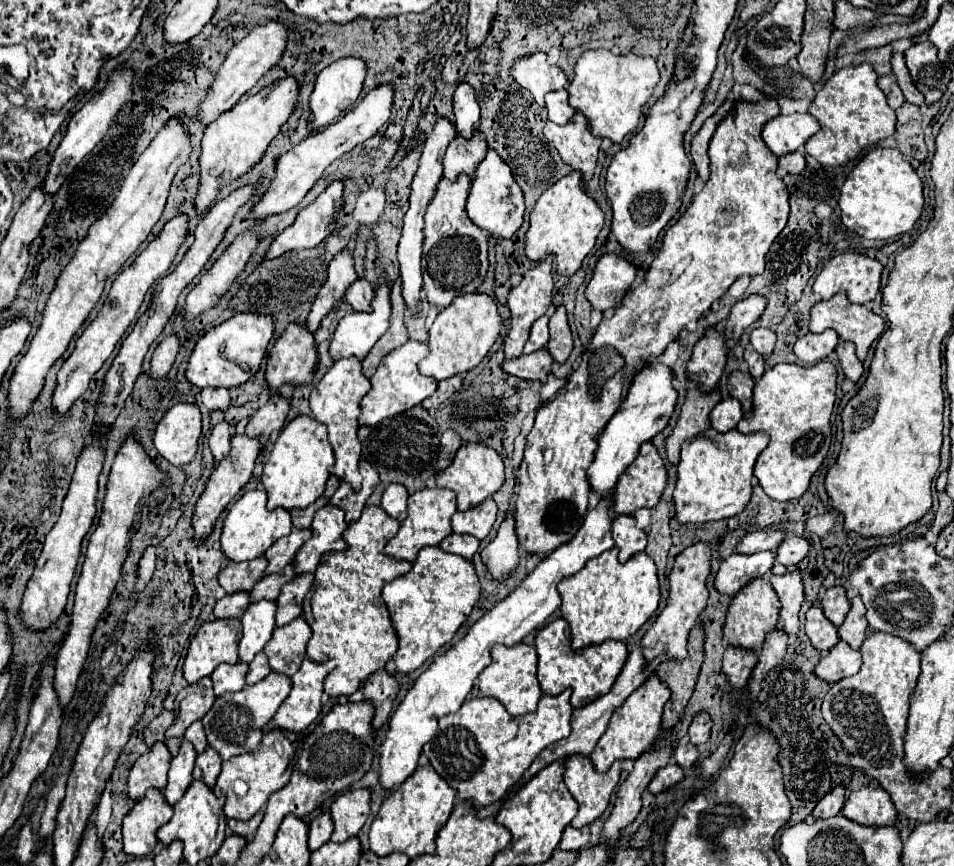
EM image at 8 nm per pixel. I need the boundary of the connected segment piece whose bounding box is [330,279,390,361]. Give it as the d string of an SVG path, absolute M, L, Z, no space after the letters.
M382 279L382 285L374 295L370 313L350 313L340 319L330 343L332 361L344 357L358 357L358 361L362 361L374 347L374 343L386 333L388 317L390 287L386 285L386 279Z

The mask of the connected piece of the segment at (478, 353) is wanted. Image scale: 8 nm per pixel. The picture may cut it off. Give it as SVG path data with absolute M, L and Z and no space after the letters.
M480 293L456 297L446 309L440 311L428 335L430 335L428 337L430 355L418 363L422 375L430 375L442 381L458 373L460 375L468 373L486 357L488 349L494 345L494 341L500 335L500 315L494 299L490 295L480 295Z

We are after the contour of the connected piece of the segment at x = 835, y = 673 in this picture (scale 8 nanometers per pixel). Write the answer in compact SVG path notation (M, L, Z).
M840 641L840 643L836 643L830 649L828 655L824 655L820 659L820 663L816 665L816 671L814 673L822 681L838 683L844 677L850 677L850 675L858 673L860 671L860 665L862 665L860 651L854 651L844 641Z

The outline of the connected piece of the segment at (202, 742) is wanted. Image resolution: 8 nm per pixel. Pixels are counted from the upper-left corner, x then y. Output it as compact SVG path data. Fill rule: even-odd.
M202 721L192 723L192 725L186 729L184 739L194 745L196 753L202 753L202 751L208 747L208 741L206 741L206 735L204 735L204 729L202 729Z

